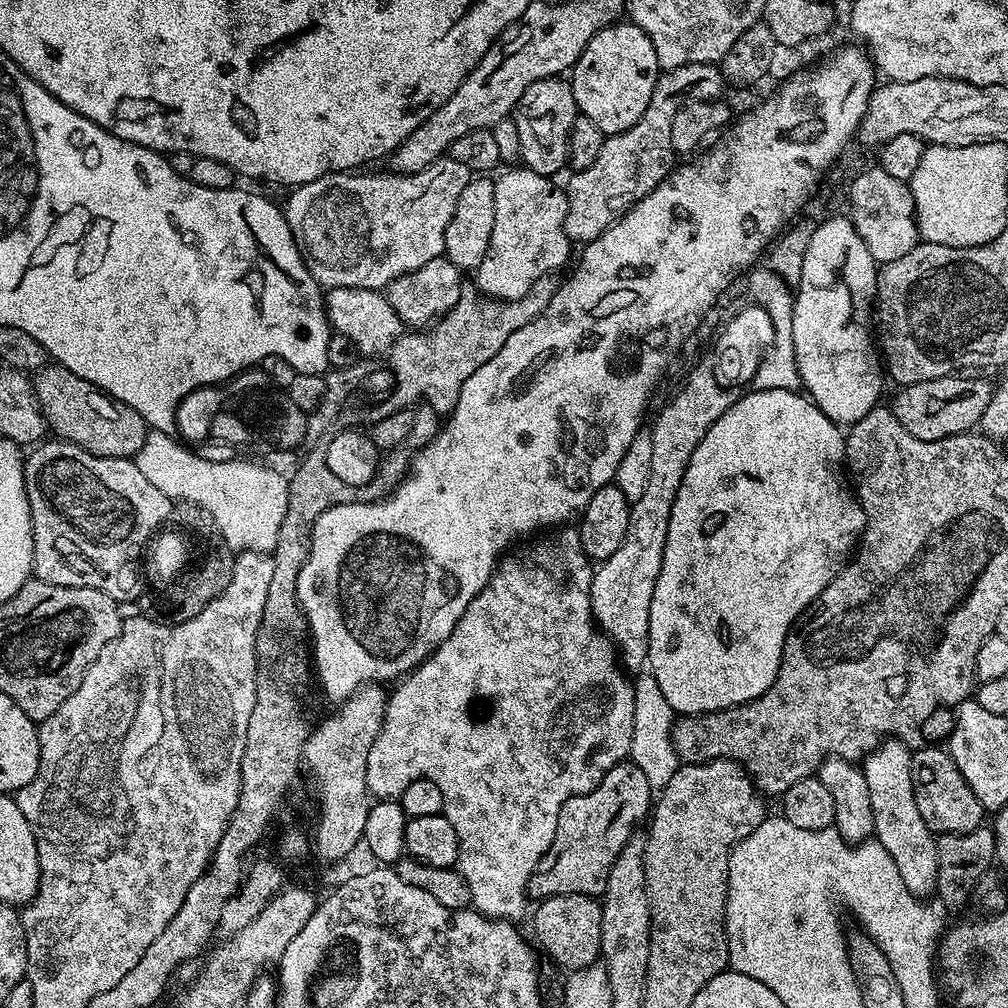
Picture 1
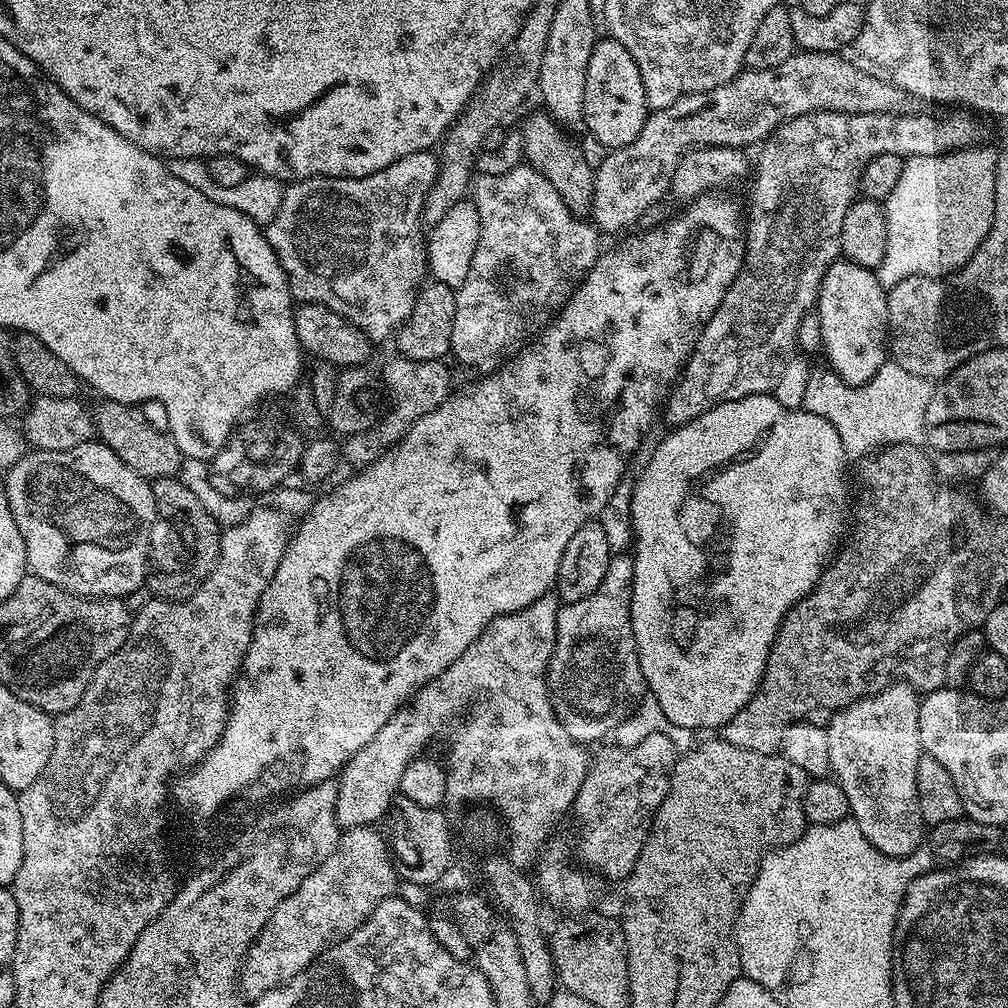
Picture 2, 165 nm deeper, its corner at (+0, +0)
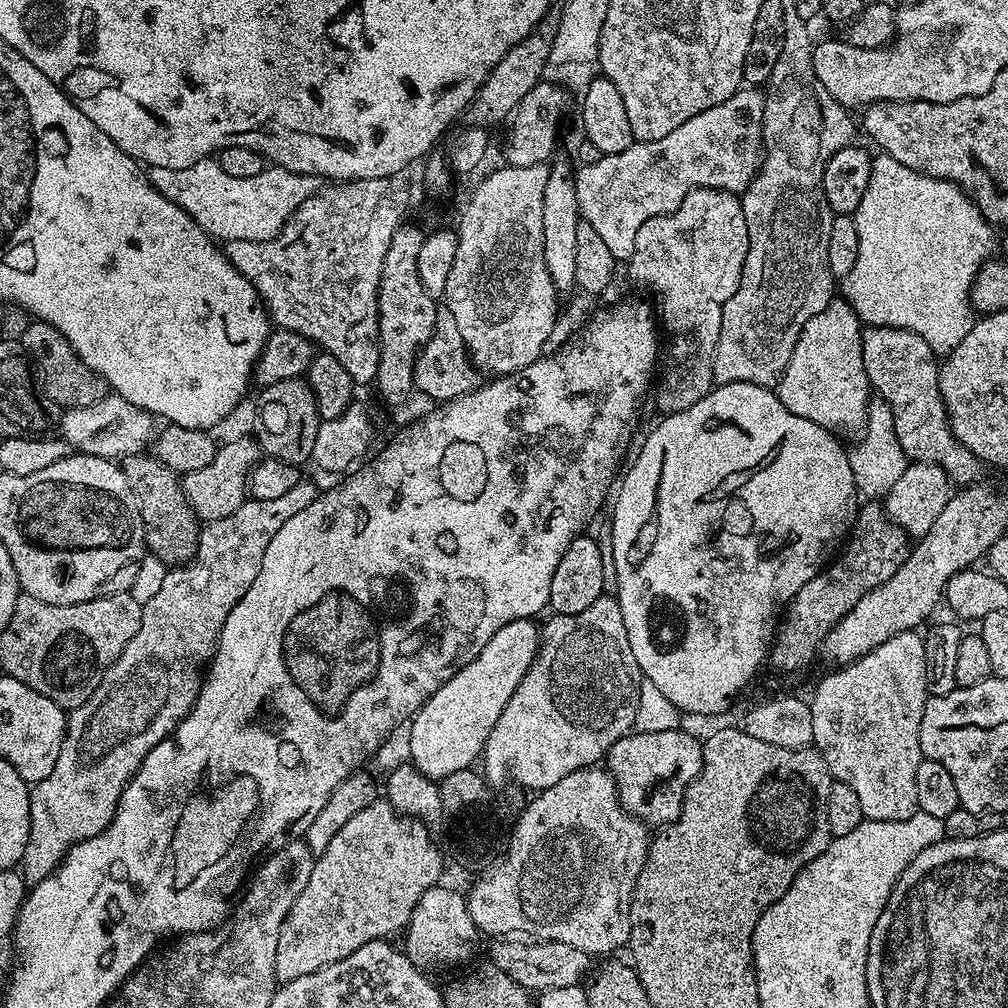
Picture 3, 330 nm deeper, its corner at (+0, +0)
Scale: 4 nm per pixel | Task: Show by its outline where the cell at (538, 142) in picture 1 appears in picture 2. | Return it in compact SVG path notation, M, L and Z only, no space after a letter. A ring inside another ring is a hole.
M537 110L522 127L524 137L524 158L533 168L540 171L558 190L562 201L581 218L591 217L592 203L594 202L594 182L596 181L596 169L582 158L582 150L572 141L564 137L565 129L557 124L553 116L549 116L543 110Z

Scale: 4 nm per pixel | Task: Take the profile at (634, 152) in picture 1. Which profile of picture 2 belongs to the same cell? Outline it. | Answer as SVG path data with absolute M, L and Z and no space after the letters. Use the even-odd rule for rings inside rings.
M797 50L793 52L790 58L786 58L786 62L782 62L782 66L774 66L770 70L758 70L757 68L751 70L742 70L730 82L726 82L722 86L714 86L714 90L702 90L701 92L695 92L694 94L686 94L682 98L678 98L678 102L674 102L670 106L649 111L648 117L646 117L646 119L644 120L644 125L642 126L642 130L638 134L638 138L634 138L634 142L630 142L626 146L622 146L621 148L611 149L606 159L604 159L604 161L602 162L602 166L596 169L596 181L594 182L594 202L592 203L591 219L594 221L596 228L599 229L599 231L604 234L606 234L606 232L620 232L620 231L621 231L620 233L623 233L625 230L628 230L628 229L623 230L623 228L628 228L631 226L631 224L638 223L639 220L642 219L643 216L646 215L647 212L650 211L651 208L654 207L655 204L658 203L659 200L663 198L664 195L666 197L669 195L672 186L672 179L674 178L674 170L678 166L678 162L682 159L682 157L684 157L685 152L687 152L688 149L690 148L694 148L697 146L713 146L720 148L747 149L749 147L748 144L753 144L753 146L756 146L759 145L761 142L767 140L770 133L773 130L775 130L779 124L783 124L784 121L789 120L794 116L801 116L802 114L806 114L807 112L845 112L846 114L876 114L878 112L906 112L913 107L913 104L914 104L914 98L906 90L902 90L898 86L894 86L893 84L891 84L890 82L886 82L882 78L874 78L874 74L866 74L866 70L858 70L858 66L854 66L851 62L851 59L845 58L843 55L837 54L835 52L806 52L803 50Z

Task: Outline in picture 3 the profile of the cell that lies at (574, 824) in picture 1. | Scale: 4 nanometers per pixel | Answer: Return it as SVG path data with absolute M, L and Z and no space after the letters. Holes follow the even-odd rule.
M680 728L642 733L635 730L608 747L606 771L614 778L620 804L649 826L670 824L684 808L684 795L702 766L702 744Z

